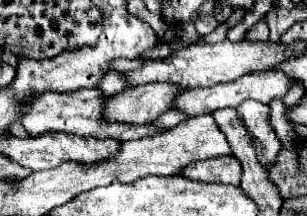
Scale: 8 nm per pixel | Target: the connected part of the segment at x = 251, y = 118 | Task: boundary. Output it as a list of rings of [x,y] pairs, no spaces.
[[[245,101],[237,107],[237,115],[253,139],[259,163],[263,163],[265,169],[273,167],[277,151],[281,151],[281,143],[269,125],[269,107],[257,101]]]

